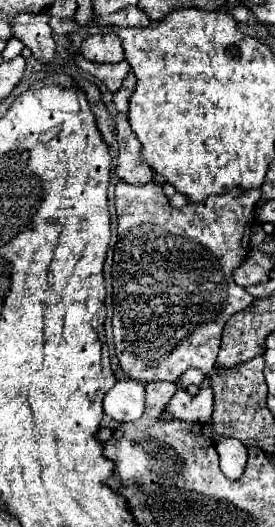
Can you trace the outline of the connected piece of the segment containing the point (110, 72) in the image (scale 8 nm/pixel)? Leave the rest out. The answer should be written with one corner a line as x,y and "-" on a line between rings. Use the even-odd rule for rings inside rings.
76,55
76,65
82,71
86,71
86,73
94,75
96,79
100,79
112,93
116,93
120,89
122,81
124,81
124,77
126,77
126,73
130,69
128,61
120,61
120,63
92,63
92,61
88,61
88,59
80,57
80,55

